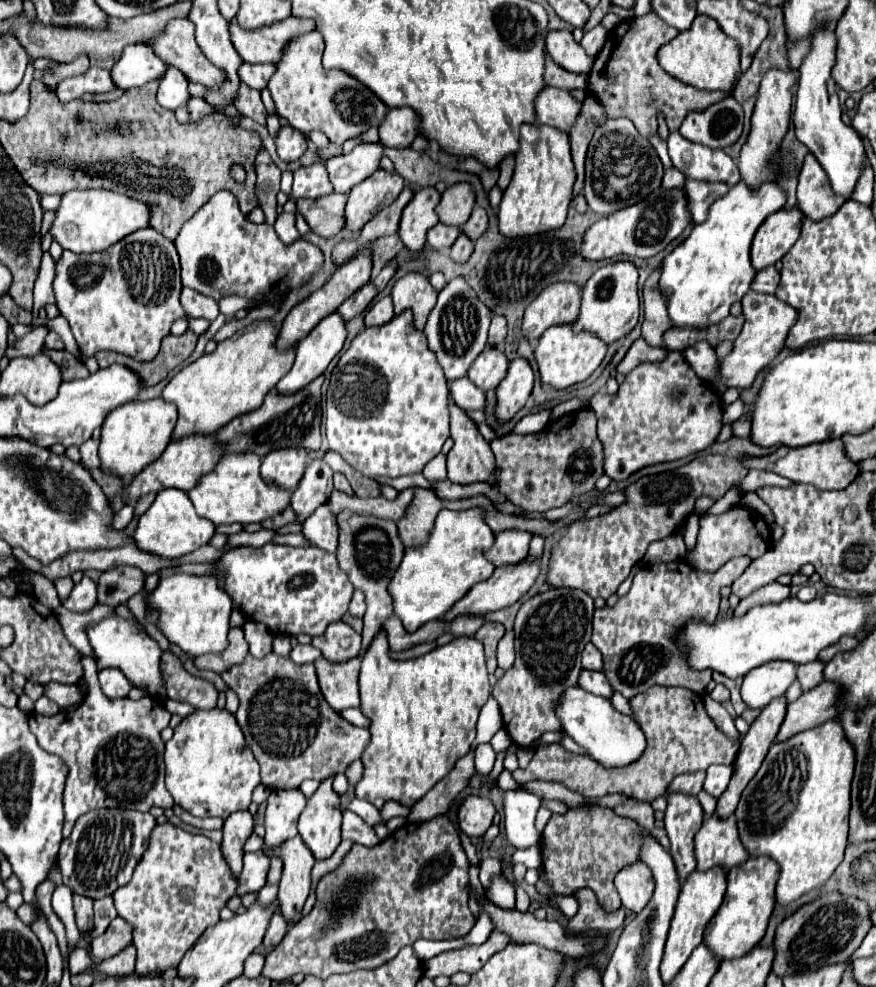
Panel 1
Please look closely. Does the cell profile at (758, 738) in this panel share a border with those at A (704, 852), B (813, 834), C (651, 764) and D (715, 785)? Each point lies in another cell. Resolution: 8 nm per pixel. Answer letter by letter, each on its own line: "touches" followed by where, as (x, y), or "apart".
A: touches (723, 816)
B: touches (753, 776)
C: touches (737, 752)
D: touches (728, 783)

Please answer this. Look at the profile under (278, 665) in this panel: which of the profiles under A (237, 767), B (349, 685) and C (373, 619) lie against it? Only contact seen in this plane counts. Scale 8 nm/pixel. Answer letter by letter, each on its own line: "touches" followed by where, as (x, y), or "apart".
A: touches (248, 747)
B: touches (321, 690)
C: apart

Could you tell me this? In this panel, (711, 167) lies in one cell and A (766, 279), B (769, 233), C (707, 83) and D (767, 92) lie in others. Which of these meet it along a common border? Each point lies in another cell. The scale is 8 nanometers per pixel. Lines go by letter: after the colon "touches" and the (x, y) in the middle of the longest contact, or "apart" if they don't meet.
A: apart
B: apart
C: apart
D: touches (738, 169)

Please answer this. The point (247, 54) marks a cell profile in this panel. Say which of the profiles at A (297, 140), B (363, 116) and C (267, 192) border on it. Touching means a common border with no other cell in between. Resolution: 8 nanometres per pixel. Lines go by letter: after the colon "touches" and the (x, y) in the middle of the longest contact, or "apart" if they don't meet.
A: apart
B: touches (289, 42)
C: apart

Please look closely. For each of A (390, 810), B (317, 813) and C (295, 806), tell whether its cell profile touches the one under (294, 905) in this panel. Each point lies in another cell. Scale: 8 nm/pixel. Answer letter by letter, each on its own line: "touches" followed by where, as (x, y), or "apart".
A: apart
B: touches (306, 846)
C: touches (282, 843)

